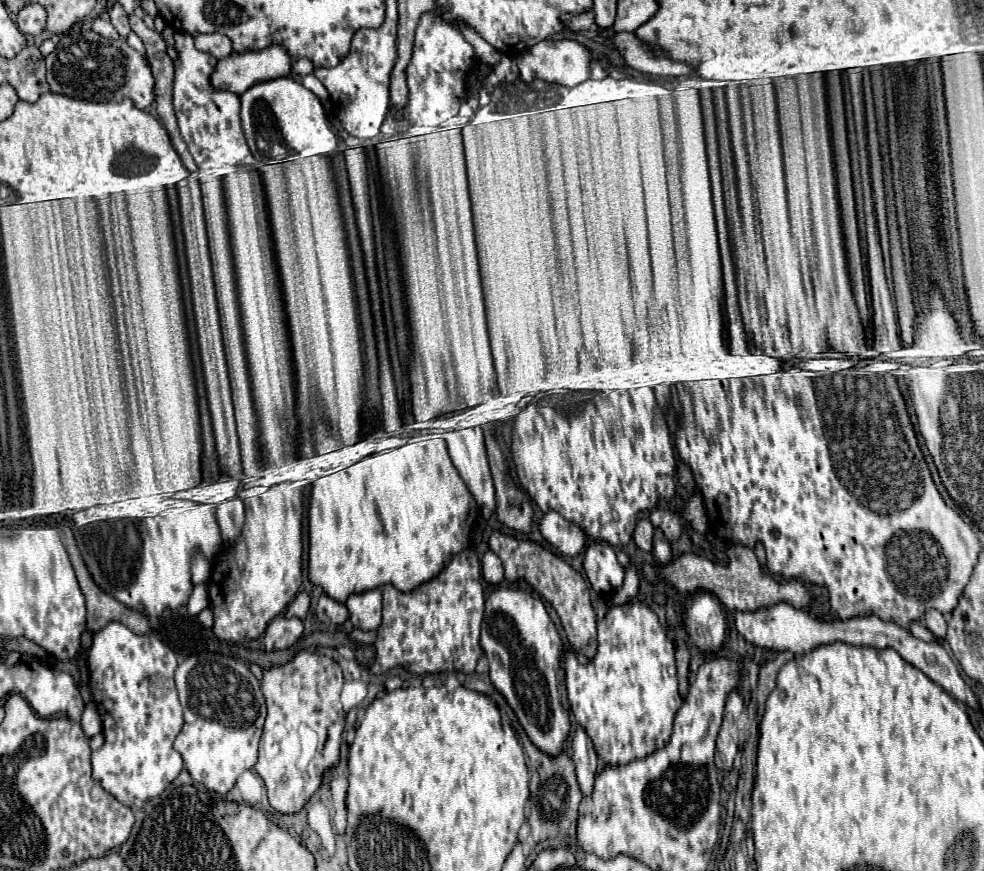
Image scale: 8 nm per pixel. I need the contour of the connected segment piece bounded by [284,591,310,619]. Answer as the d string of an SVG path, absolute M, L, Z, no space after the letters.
M302 591L302 593L298 593L298 595L296 595L296 599L294 599L288 607L290 607L290 609L288 609L284 615L304 619L304 617L306 617L306 613L308 613L308 607L310 607L310 597Z

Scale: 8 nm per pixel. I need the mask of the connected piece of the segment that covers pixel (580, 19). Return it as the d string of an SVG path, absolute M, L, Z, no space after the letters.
M586 11L582 15L566 15L564 23L572 31L596 31L596 23L594 23L594 13L592 11Z

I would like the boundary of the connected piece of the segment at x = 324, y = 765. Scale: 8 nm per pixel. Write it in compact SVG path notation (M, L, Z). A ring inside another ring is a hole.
M306 649L296 653L294 659L284 665L264 669L262 693L266 697L268 717L264 723L264 733L260 739L260 755L258 763L254 765L254 771L264 779L270 805L280 813L286 815L298 813L306 805L306 801L320 789L322 775L328 769L336 767L340 761L340 743L346 719L346 713L340 703L342 683L344 683L342 669L336 661L318 653L308 653Z

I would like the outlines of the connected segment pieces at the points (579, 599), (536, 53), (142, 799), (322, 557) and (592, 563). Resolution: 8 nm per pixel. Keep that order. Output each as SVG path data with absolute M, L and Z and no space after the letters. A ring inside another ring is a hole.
M492 533L490 537L490 549L498 553L504 565L504 577L512 585L518 579L524 579L530 583L546 601L552 601L552 607L556 609L562 627L566 631L568 643L572 649L580 655L590 655L594 649L592 645L598 645L596 641L596 613L590 603L589 587L582 575L572 569L564 559L556 557L554 553L546 551L544 547L532 543L532 541L518 541L514 537L506 537L502 533Z
M570 39L540 41L532 47L526 47L516 57L516 65L520 69L520 79L524 83L532 83L538 77L538 79L544 79L546 83L556 83L556 85L564 85L564 87L574 87L574 85L586 81L590 77L588 63L590 63L588 49Z
M112 621L94 633L88 663L92 697L106 733L106 743L92 753L92 775L120 803L140 809L184 769L184 759L174 749L174 739L184 723L174 687L176 653L152 631L136 635L126 625Z
M430 437L418 443L406 443L398 449L368 455L348 469L320 477L312 483L308 509L310 581L320 585L340 603L352 593L364 593L386 583L404 593L412 593L416 585L436 577L452 557L470 546L479 516L480 509L452 465L444 439Z
M592 541L584 553L584 571L594 591L616 591L624 581L624 567L616 561L612 545Z

